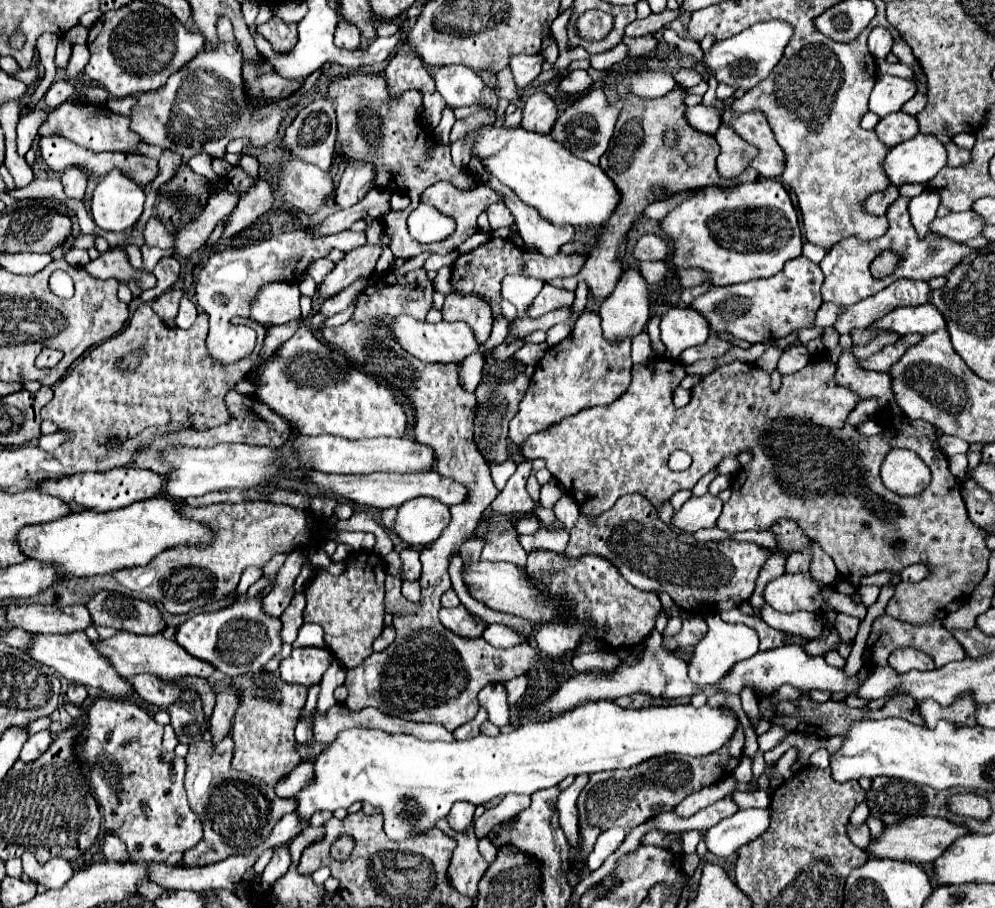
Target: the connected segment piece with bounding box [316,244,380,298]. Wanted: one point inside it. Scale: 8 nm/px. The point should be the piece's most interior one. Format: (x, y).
(360, 262)

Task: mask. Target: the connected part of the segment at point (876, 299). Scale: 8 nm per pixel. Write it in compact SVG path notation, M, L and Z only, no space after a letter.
M896 280L876 296L870 296L868 300L862 300L858 304L844 308L834 328L840 334L848 334L854 328L866 328L872 322L880 320L880 316L886 316L888 312L900 306L926 304L930 294L932 294L932 288L924 280Z

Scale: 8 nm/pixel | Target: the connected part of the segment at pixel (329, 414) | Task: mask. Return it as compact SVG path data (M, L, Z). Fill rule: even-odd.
M300 324L296 334L282 344L280 358L272 358L260 368L258 378L258 400L264 400L274 412L290 420L290 424L306 436L332 434L360 440L404 434L406 414L394 394L356 370L350 360L318 342L306 324Z

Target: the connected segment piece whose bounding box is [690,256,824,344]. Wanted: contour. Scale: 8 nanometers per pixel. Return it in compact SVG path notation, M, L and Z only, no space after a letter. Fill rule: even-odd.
M798 256L796 260L790 260L776 276L750 280L728 288L712 288L698 296L690 306L704 314L714 332L730 332L738 340L746 340L750 344L766 342L772 338L784 338L794 330L814 326L816 310L822 304L822 282L824 274L820 272L820 266L804 256Z

